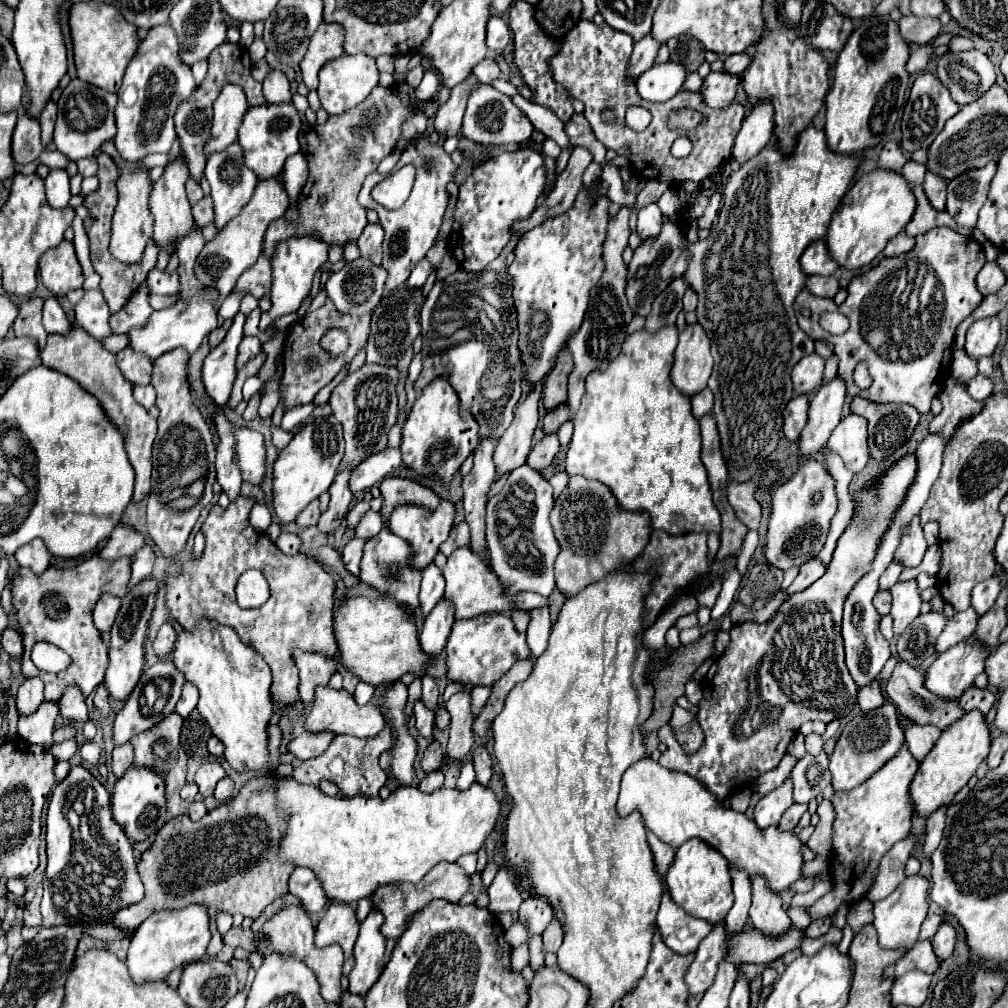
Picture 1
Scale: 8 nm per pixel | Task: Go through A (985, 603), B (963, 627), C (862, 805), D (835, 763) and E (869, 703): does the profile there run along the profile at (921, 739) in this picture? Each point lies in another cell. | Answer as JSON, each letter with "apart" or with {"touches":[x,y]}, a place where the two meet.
{"A":"apart","B":"apart","C":{"touches":[911,754]},"D":{"touches":[904,738]},"E":"apart"}

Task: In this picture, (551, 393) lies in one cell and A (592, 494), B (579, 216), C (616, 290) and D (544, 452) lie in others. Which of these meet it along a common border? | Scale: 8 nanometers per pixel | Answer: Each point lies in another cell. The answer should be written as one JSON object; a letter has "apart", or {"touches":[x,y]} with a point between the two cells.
{"A":"apart","B":{"touches":[554,364]},"C":{"touches":[569,373]},"D":"apart"}

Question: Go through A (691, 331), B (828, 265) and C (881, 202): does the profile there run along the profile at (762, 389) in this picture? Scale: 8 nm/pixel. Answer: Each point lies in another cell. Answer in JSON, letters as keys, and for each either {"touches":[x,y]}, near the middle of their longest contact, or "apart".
{"A":{"touches":[710,350]},"B":{"touches":[802,254]},"C":{"touches":[834,211]}}

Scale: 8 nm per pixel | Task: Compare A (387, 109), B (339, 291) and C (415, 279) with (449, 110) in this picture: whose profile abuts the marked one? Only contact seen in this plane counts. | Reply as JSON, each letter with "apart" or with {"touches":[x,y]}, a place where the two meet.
{"A":"apart","B":"apart","C":"apart"}

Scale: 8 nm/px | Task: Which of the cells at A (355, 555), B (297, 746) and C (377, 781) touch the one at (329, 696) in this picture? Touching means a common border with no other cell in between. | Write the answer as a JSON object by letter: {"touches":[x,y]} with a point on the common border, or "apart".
{"A":"apart","B":{"touches":[320,732]},"C":{"touches":[361,737]}}

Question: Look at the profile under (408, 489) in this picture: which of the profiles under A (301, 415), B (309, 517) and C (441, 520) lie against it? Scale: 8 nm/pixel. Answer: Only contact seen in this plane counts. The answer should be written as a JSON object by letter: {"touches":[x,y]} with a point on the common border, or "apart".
{"A":"apart","B":"apart","C":{"touches":[410,503]}}

